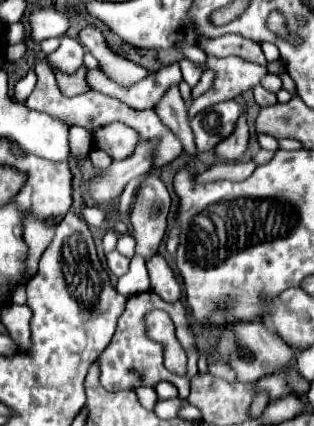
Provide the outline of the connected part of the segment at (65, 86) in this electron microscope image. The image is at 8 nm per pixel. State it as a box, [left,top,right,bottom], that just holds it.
[55,66,91,96]

